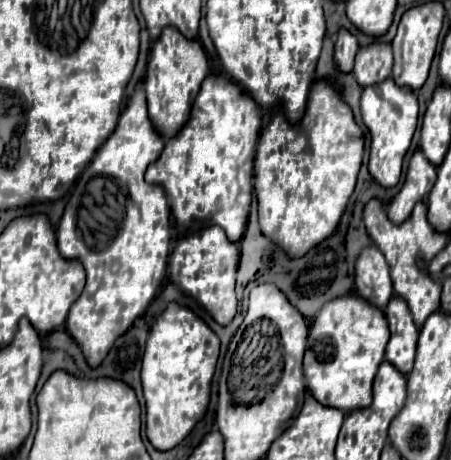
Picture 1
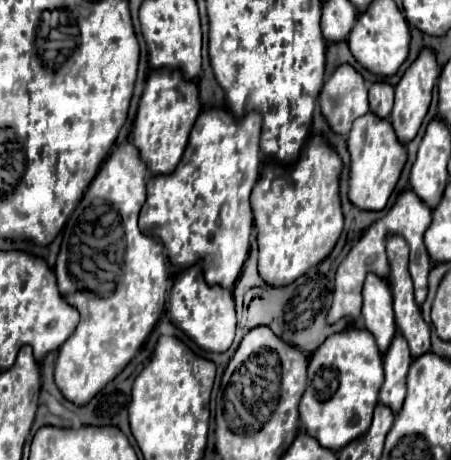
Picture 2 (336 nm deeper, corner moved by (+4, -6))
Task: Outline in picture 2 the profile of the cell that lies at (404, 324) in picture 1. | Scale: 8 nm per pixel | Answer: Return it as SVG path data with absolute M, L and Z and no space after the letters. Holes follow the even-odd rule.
M397 332L389 350L383 356L385 362L385 382L379 392L379 402L389 406L393 412L399 412L405 400L405 378L411 364L411 352L405 338Z

